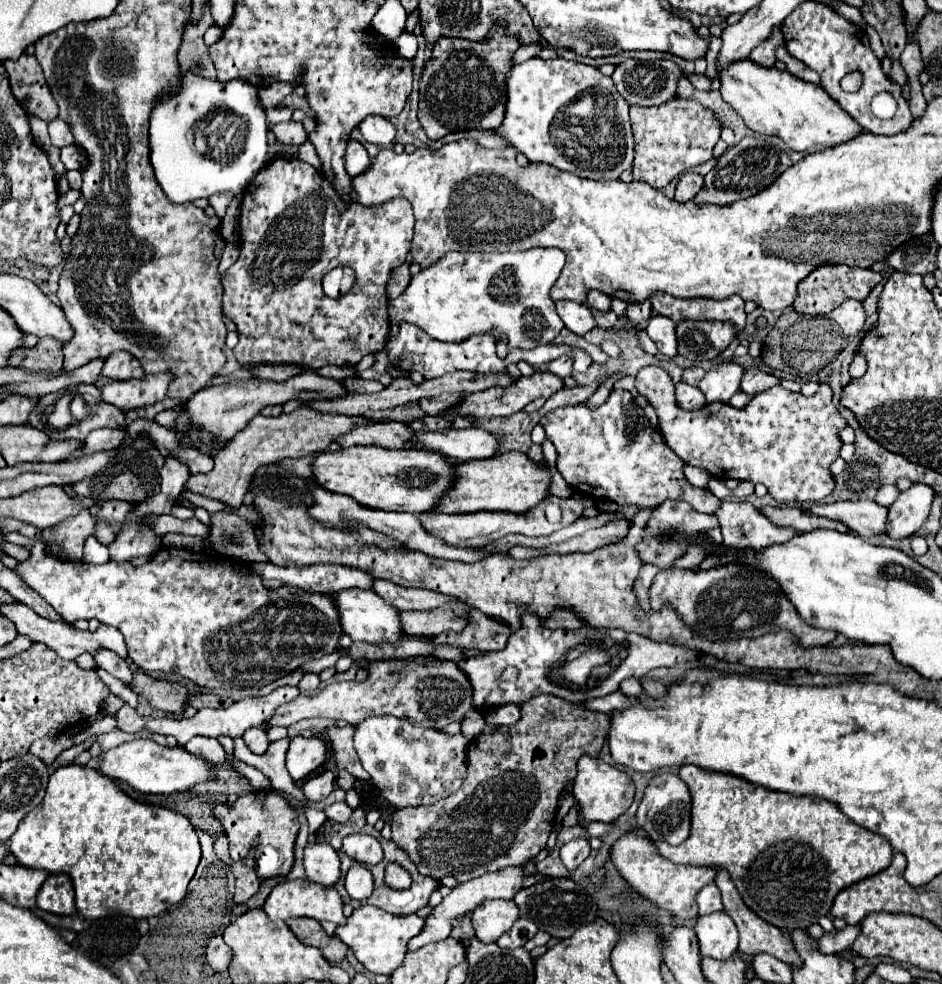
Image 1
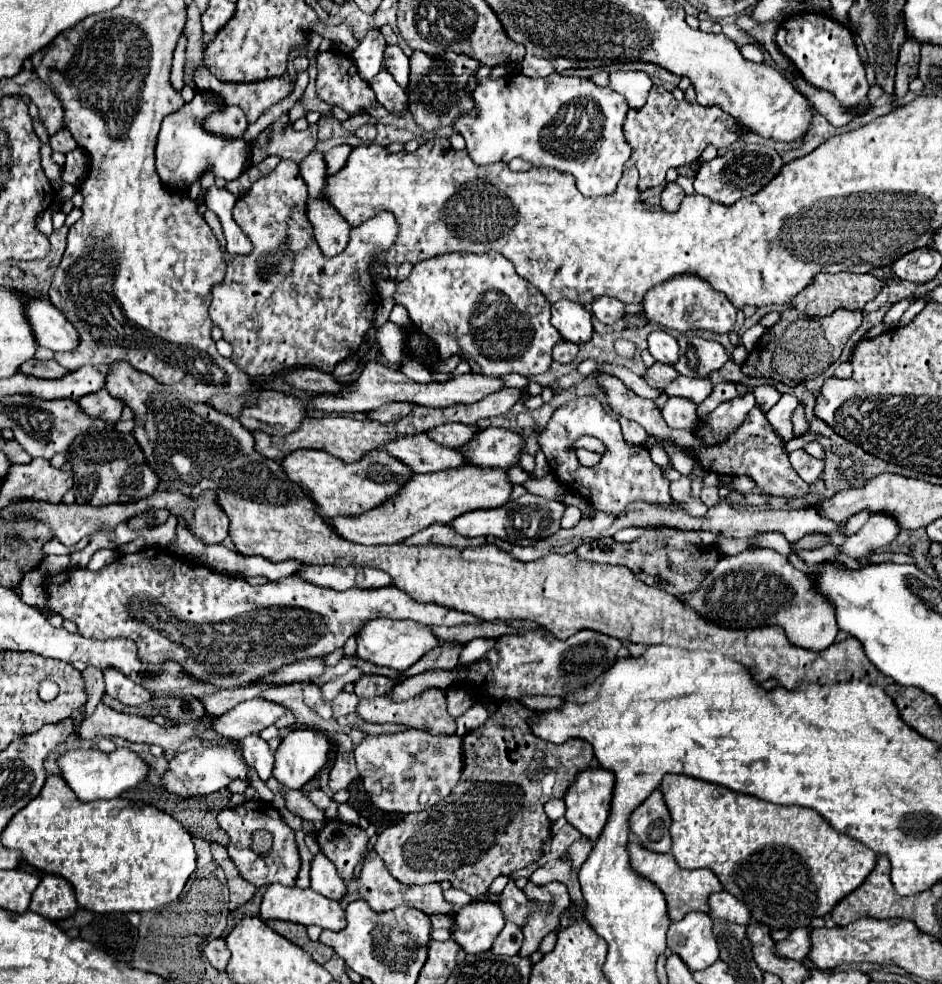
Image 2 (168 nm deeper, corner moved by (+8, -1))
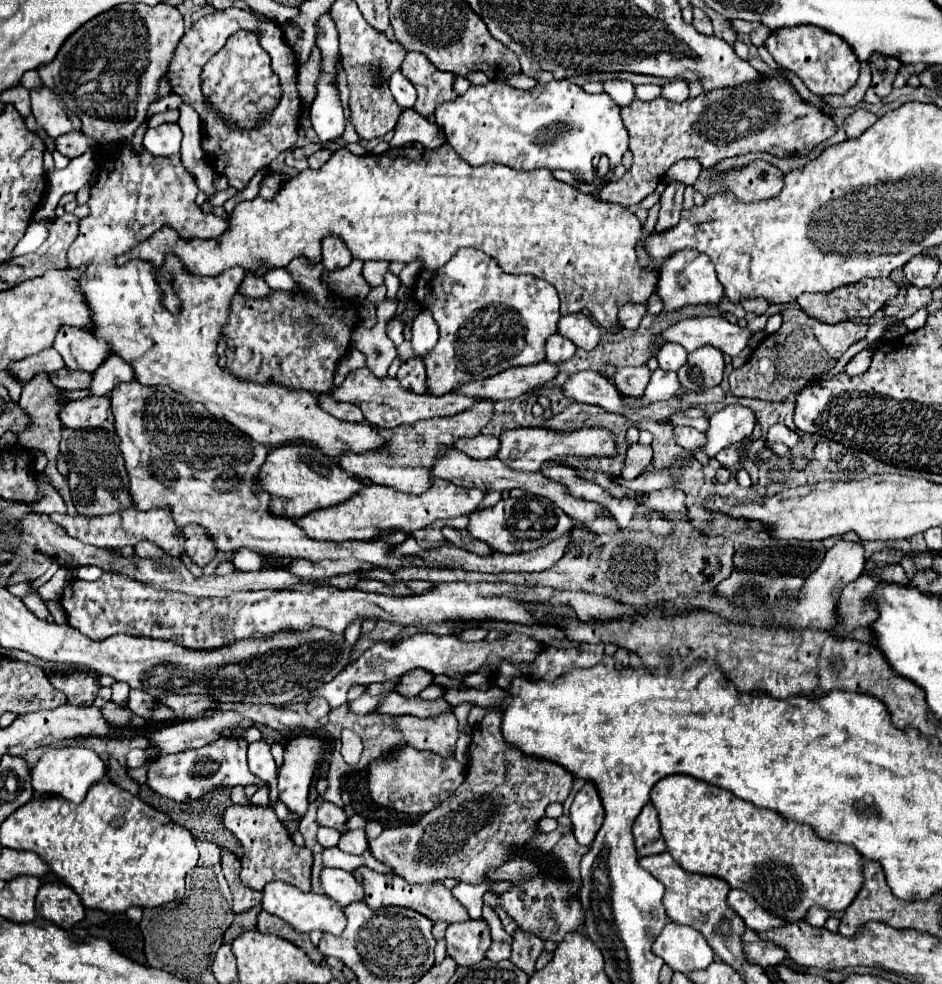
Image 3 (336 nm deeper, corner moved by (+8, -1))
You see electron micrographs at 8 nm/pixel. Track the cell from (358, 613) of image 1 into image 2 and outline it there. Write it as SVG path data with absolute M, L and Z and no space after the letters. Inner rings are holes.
M377 618L371 620L361 628L357 634L357 656L361 660L367 660L375 666L387 666L397 672L407 670L411 664L415 664L421 656L431 652L433 648L441 646L437 636L431 628L425 628L423 624L417 624L413 620L389 620L389 618Z

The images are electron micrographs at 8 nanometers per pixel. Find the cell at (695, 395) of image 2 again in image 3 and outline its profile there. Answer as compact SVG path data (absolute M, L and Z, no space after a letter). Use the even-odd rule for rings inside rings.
M655 370L651 376L649 386L645 388L643 394L643 404L657 402L657 400L669 400L679 396L683 390L681 382L677 380L677 372L665 372L665 370Z

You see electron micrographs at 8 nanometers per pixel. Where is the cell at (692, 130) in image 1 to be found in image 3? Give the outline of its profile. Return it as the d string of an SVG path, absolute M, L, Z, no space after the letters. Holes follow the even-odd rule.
M765 76L761 84L717 90L709 96L701 94L681 104L663 96L657 96L651 102L633 100L633 104L623 108L621 116L629 132L633 166L619 182L603 187L600 197L605 202L623 206L639 204L653 194L669 166L683 158L697 158L703 168L709 168L721 158L747 152L769 152L773 156L787 156L791 152L809 154L813 146L825 142L837 130L831 116L805 104L789 84L771 76Z

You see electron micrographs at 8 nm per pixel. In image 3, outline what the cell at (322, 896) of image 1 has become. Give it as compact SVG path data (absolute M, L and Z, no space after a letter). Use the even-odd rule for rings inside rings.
M269 882L263 888L263 910L281 918L281 920L285 920L297 932L321 930L321 932L341 934L345 930L345 924L347 924L343 908L337 906L329 896L315 894L315 892L301 892L299 888L295 888L291 884L285 884L285 882Z

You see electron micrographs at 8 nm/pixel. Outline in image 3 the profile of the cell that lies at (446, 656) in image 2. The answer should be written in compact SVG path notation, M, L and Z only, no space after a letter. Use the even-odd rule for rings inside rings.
M417 668L417 670L407 672L407 674L401 678L401 684L399 684L397 690L399 690L403 696L419 696L419 692L425 690L429 684L433 684L433 674Z

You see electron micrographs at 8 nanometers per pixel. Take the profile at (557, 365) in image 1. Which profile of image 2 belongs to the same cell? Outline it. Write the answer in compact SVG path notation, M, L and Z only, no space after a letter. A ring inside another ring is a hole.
M557 342L555 348L553 348L553 360L559 362L559 364L569 364L579 352L579 346L577 344L571 344L571 342Z

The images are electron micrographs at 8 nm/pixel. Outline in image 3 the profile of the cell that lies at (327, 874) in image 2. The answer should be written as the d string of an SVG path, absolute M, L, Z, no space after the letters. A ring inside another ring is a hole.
M323 868L321 870L321 888L323 892L333 898L339 906L347 906L355 900L363 898L363 888L357 884L351 872L339 868Z

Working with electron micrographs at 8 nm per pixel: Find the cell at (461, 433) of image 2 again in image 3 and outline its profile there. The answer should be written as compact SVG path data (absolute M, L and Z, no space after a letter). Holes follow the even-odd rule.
M475 436L475 438L457 438L455 448L473 456L473 458L491 458L497 454L499 438L495 436Z

